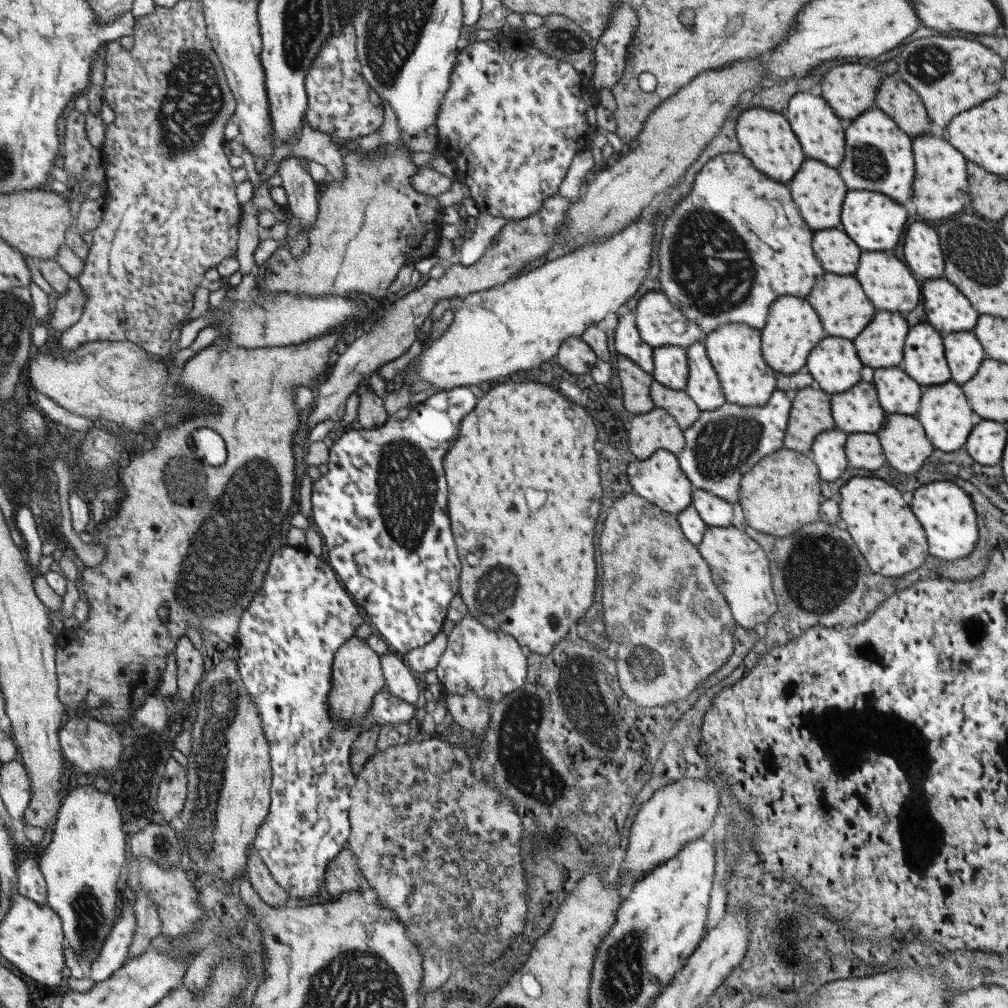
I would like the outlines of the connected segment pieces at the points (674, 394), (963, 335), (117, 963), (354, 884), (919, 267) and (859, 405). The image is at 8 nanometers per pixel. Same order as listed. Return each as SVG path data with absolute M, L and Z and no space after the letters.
M653 381L650 396L656 407L667 410L672 415L682 431L691 428L700 418L700 408L685 389L671 389Z
M973 331L942 334L946 360L952 370L952 380L964 384L970 380L980 368L984 360L984 347Z
M124 898L122 912L118 914L116 925L108 939L104 941L104 946L100 948L97 960L92 963L90 978L94 982L106 980L127 963L128 948L132 946L137 930L135 908L130 898Z
M348 845L340 849L340 853L328 864L325 886L334 900L337 900L342 893L350 891L363 893L370 889L358 866L356 855Z
M922 222L910 224L904 236L902 252L912 272L924 278L945 278L942 248L934 228Z
M858 382L844 394L832 394L832 416L837 429L852 432L878 432L884 424L884 410L876 390L868 382Z

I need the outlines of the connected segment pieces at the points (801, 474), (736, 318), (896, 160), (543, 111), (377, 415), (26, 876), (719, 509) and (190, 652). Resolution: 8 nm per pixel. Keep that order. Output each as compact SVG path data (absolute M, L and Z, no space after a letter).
M783 448L764 456L742 476L739 493L738 502L742 507L748 526L752 526L764 534L780 537L790 536L801 526L812 524L818 520L818 508L820 508L820 500L822 500L820 476L818 466L810 455Z
M726 152L726 154L720 154L720 156L712 157L703 168L696 174L694 180L694 186L692 191L686 197L682 197L678 202L678 206L672 210L672 214L668 214L668 218L664 220L664 230L662 239L658 247L658 260L660 260L660 292L668 296L672 306L682 311L682 314L696 322L706 335L712 330L716 330L718 326L724 324L732 324L732 322L742 323L752 328L761 329L766 324L766 318L768 318L768 308L770 304L778 298L778 296L784 296L784 294L790 294L790 296L806 296L814 286L816 282L820 282L820 278L824 278L824 270L818 262L818 258L814 256L812 252L812 230L804 224L804 220L800 218L798 214L798 208L796 204L792 202L790 198L790 190L780 184L780 182L774 182L770 178L766 178L764 174L760 174L757 168L754 168L751 160L748 160L741 152L740 154L734 154Z
M866 110L846 128L846 158L838 166L850 190L872 190L904 204L912 196L914 182L913 137L900 130L890 116L880 110Z
M523 33L476 40L458 51L450 87L436 119L437 149L466 175L464 182L478 210L507 220L529 218L546 199L558 193L574 156L591 144L592 132L599 128L592 92L588 76L540 51Z
M364 378L358 388L354 390L359 395L358 422L363 429L378 429L387 422L390 417L384 400L382 400L372 388L369 387L369 378Z
M32 857L29 858L30 860L26 860L24 864L20 864L16 868L18 894L26 896L30 901L47 906L46 893L48 893L48 886L46 886L38 861L35 861Z
M694 489L692 504L709 527L728 527L734 520L734 506L731 502L708 493L706 490Z
M187 636L180 638L175 646L176 666L177 666L177 690L180 700L188 704L195 696L194 688L197 688L202 674L204 674L204 661L202 654L198 651Z

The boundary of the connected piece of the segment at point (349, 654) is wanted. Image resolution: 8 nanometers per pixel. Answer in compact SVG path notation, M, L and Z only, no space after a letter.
M352 636L336 651L332 665L332 689L328 693L330 716L342 718L341 724L348 727L360 723L364 714L372 708L372 700L382 690L385 678L381 668L380 655L368 646L364 638Z

